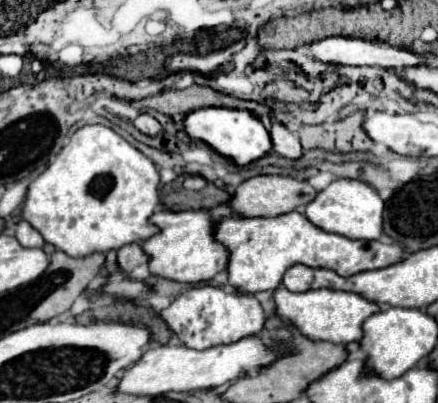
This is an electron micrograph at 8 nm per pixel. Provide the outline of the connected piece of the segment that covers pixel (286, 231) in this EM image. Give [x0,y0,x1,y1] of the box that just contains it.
[213,211,403,293]

